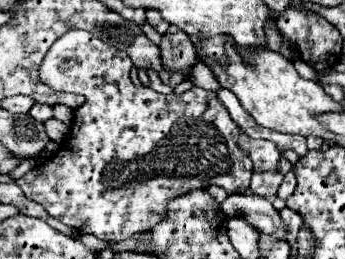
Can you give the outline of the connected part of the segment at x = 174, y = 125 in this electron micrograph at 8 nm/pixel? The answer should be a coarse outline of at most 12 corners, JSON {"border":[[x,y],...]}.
{"border":[[85,30],[39,76],[87,98],[17,180],[105,242],[253,174],[215,92],[135,88]]}

